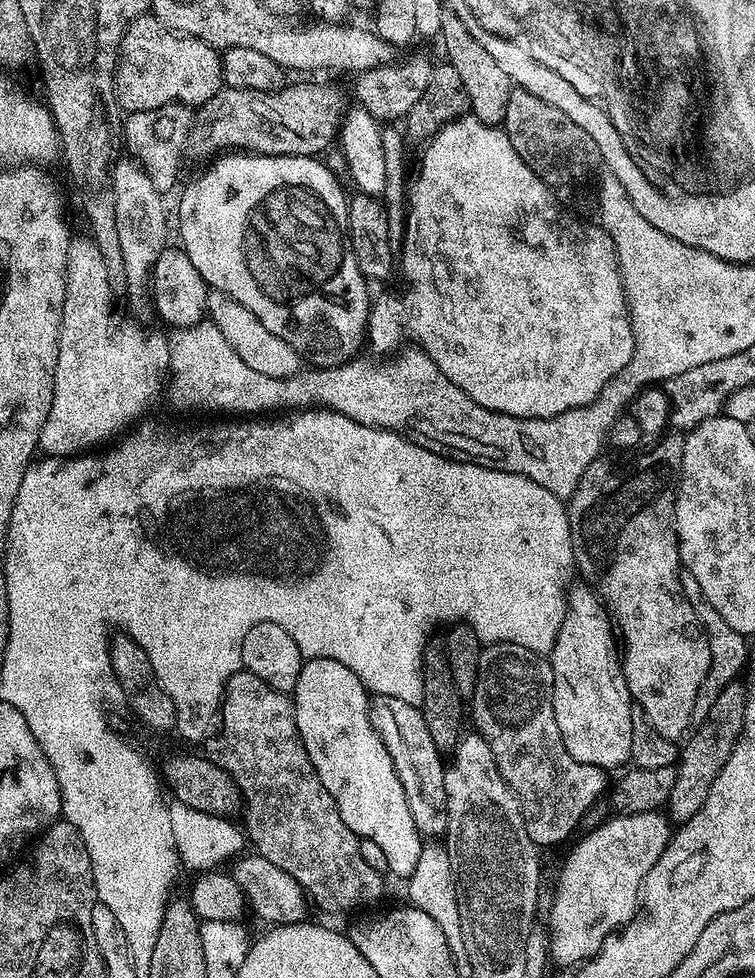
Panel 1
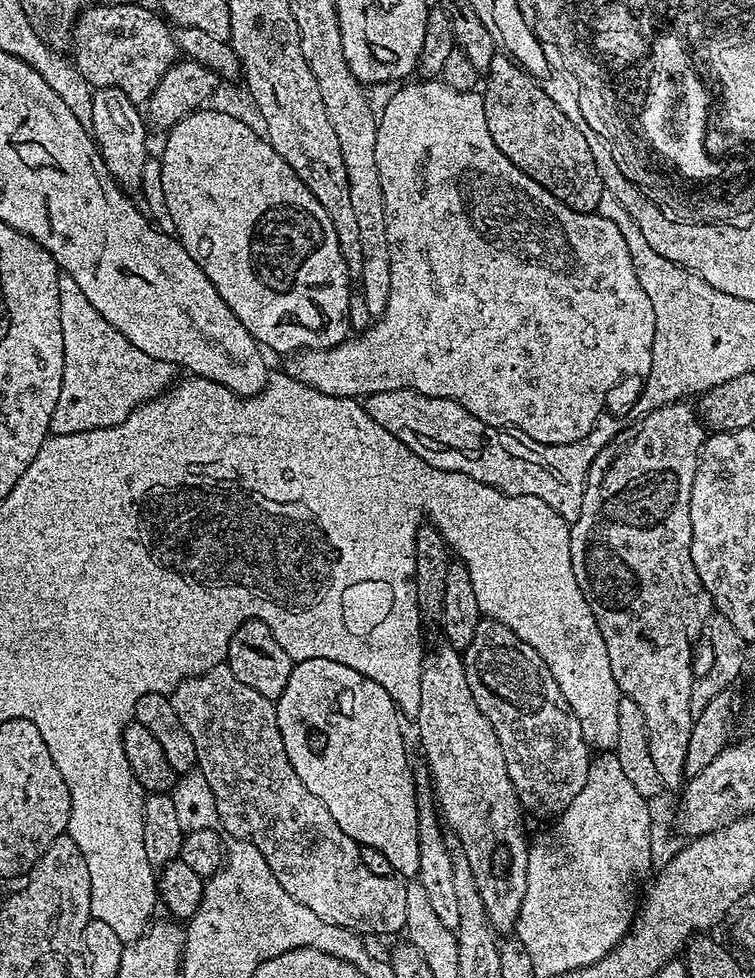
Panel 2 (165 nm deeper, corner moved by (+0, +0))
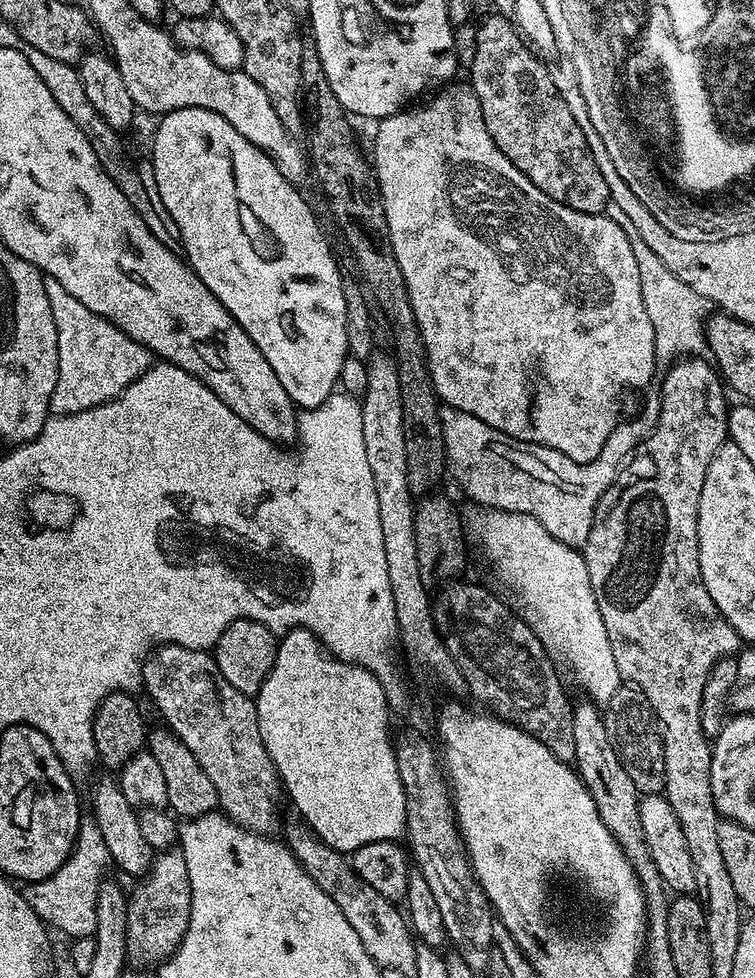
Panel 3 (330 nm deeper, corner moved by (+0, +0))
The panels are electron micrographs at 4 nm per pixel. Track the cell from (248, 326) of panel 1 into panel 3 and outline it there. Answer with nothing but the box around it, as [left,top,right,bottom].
[370,84,658,464]

